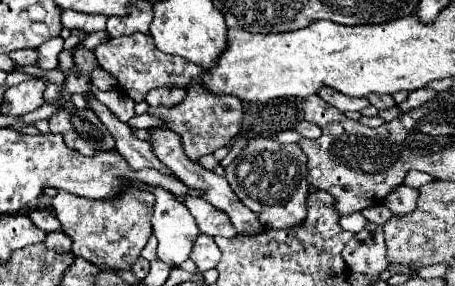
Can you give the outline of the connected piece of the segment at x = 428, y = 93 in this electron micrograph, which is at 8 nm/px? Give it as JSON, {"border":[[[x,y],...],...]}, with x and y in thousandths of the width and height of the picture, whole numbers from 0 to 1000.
{"border":[[[947,308],[908,315],[908,322],[895,336],[895,350],[877,364],[877,378],[881,378],[886,392],[895,392],[895,385],[903,385],[903,378],[916,378],[916,371],[925,371],[925,364],[934,364],[934,357],[952,350],[956,336],[960,336],[960,322],[956,322],[956,315],[947,315]]]}

